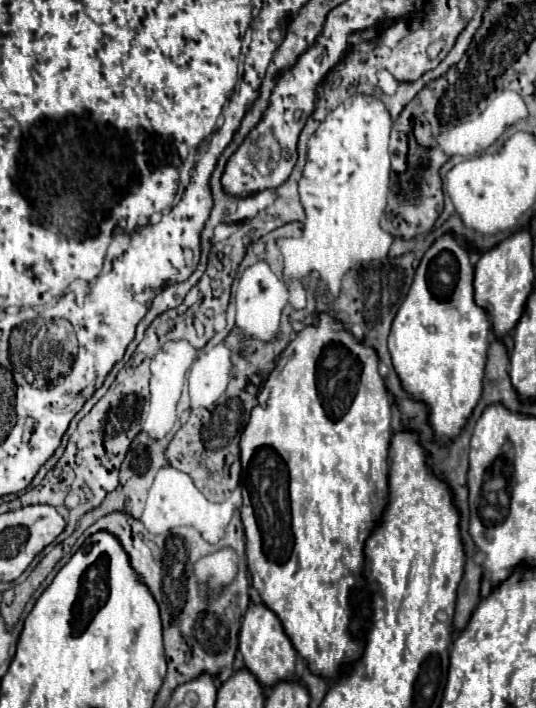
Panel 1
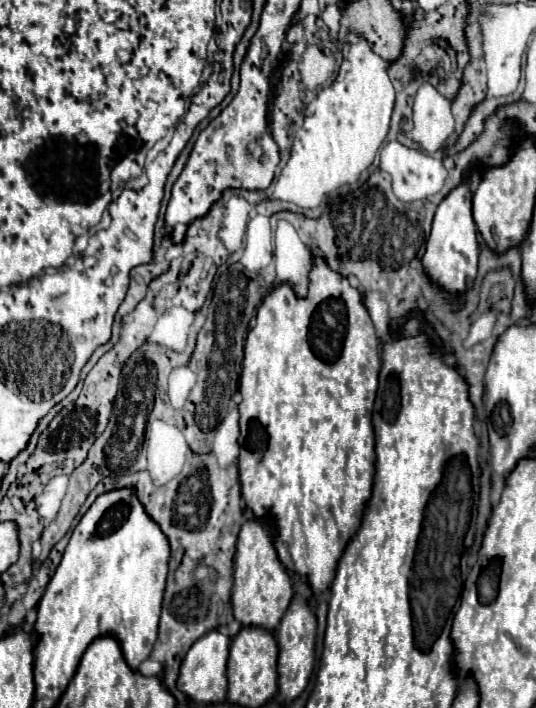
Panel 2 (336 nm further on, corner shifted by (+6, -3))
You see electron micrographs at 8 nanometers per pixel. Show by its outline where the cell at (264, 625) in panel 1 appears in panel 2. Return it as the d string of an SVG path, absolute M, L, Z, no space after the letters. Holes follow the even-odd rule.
M256 519L244 523L238 535L234 563L234 587L232 587L234 617L244 627L260 627L264 631L274 631L292 603L294 597L292 587L294 587L292 577L280 563L276 549L272 545L272 527Z

